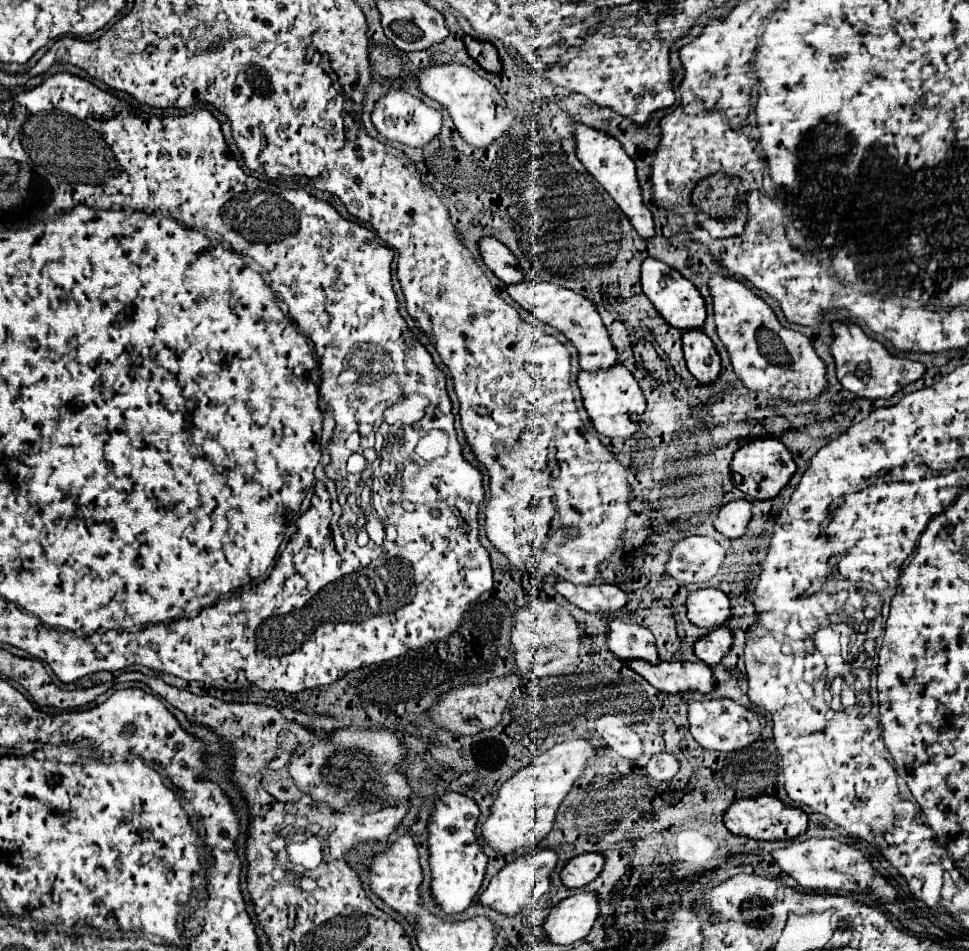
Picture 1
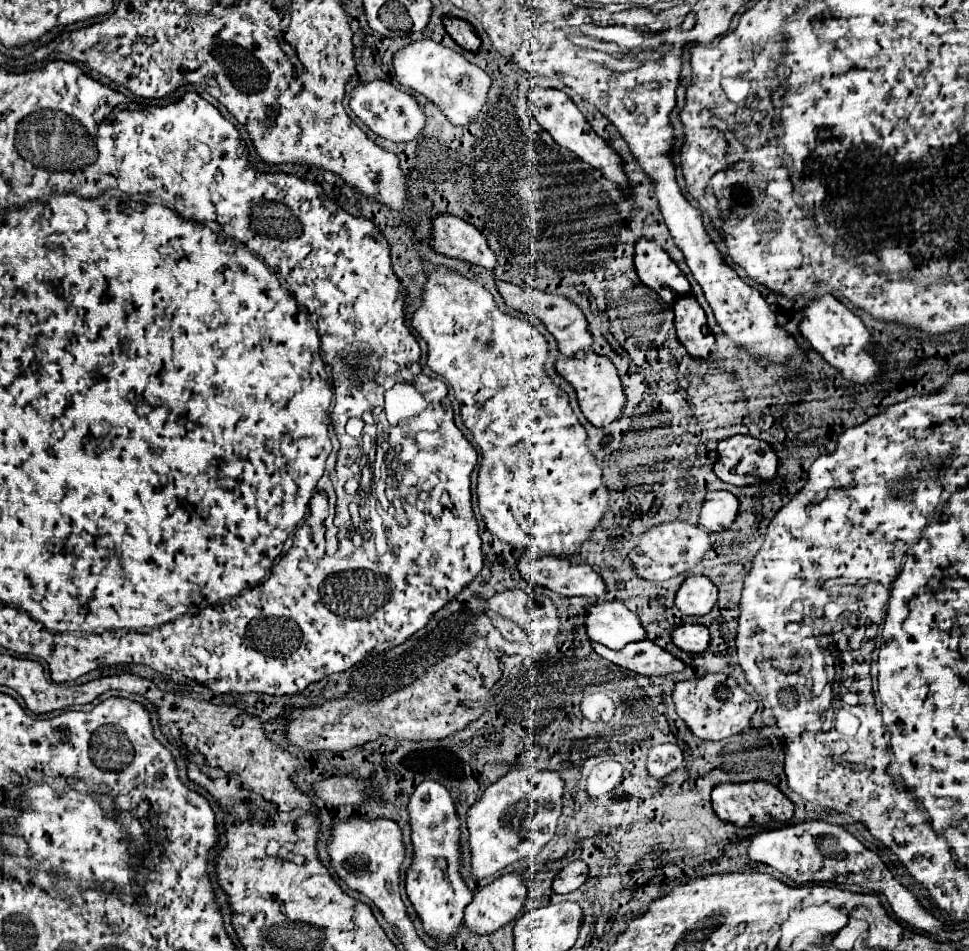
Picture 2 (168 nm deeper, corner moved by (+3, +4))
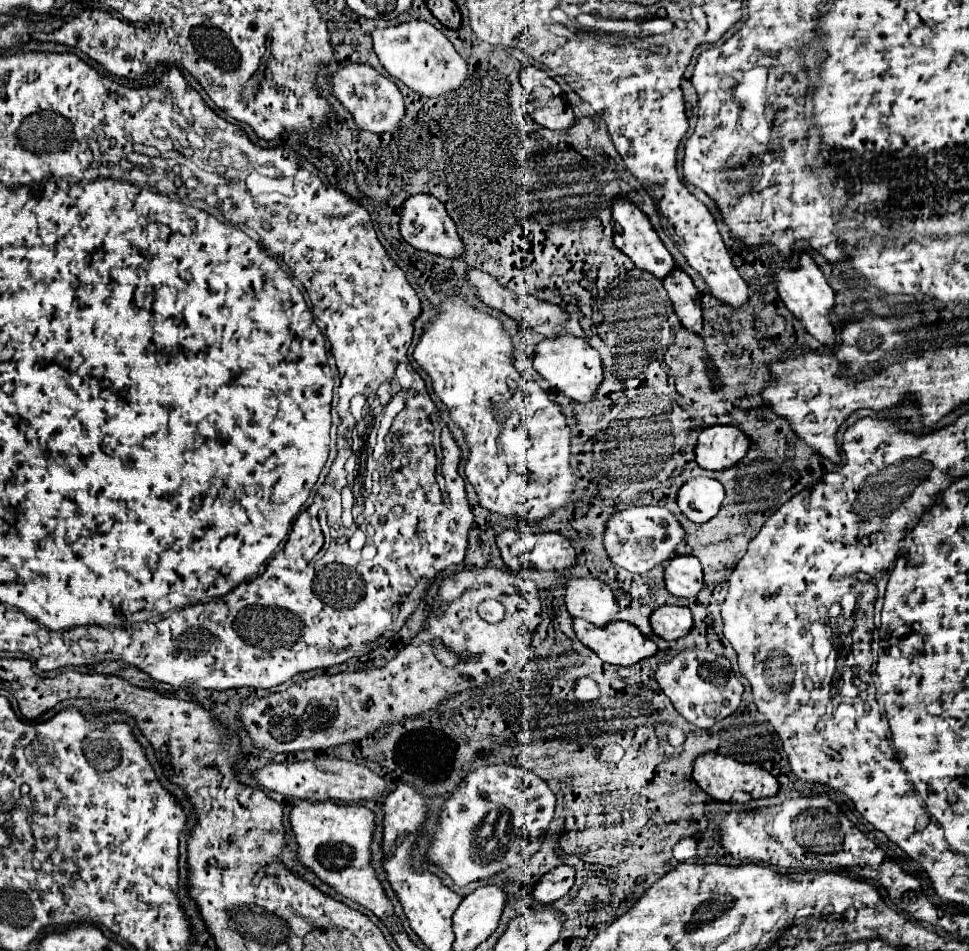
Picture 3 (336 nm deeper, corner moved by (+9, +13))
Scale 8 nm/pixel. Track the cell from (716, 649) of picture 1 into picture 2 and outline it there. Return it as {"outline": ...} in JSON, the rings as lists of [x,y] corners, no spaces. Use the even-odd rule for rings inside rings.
{"outline":[[[682,624],[672,632],[672,642],[684,652],[704,652],[710,642],[710,632],[702,624]]]}

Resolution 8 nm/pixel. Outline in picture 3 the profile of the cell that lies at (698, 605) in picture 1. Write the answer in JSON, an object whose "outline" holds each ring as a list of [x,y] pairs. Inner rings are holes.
{"outline":[[[678,555],[666,567],[666,589],[676,597],[696,597],[702,589],[702,567],[692,555]]]}

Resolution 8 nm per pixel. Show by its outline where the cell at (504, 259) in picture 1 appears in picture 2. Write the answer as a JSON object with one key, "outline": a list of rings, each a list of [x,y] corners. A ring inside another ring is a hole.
{"outline":[[[438,214],[432,220],[430,246],[446,258],[466,260],[486,270],[496,266],[496,256],[488,248],[486,238],[468,222],[450,214]]]}

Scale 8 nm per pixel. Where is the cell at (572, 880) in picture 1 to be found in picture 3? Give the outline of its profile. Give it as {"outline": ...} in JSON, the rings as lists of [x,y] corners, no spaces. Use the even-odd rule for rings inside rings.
{"outline":[[[558,865],[558,867],[550,869],[536,883],[536,889],[534,889],[536,901],[548,903],[548,901],[556,901],[562,895],[566,895],[568,889],[574,885],[574,875],[576,875],[576,871],[570,865]]]}

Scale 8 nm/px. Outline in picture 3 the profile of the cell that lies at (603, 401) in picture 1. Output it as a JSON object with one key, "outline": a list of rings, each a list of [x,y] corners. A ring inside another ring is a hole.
{"outline":[[[574,335],[540,341],[534,351],[534,369],[546,381],[550,381],[550,385],[554,389],[558,389],[560,393],[564,393],[566,397],[570,397],[582,405],[594,401],[596,391],[600,389],[600,385],[604,381],[604,365],[602,365],[600,353],[596,349],[592,349],[584,339],[574,337]]]}

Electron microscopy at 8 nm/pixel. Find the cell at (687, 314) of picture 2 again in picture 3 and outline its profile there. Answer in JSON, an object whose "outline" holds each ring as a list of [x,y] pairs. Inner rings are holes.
{"outline":[[[678,267],[670,277],[664,279],[664,289],[668,291],[668,297],[674,303],[674,311],[686,331],[700,333],[702,331],[702,307],[700,307],[700,295],[694,287],[692,279],[682,273]]]}

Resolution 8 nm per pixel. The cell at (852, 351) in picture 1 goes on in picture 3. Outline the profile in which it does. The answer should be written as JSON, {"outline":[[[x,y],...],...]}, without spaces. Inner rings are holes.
{"outline":[[[802,255],[798,267],[794,267],[794,269],[774,269],[774,273],[778,277],[778,293],[784,301],[784,305],[788,307],[788,311],[796,319],[802,321],[802,325],[806,327],[806,331],[814,339],[818,339],[826,347],[832,347],[834,345],[834,325],[830,323],[830,313],[834,309],[836,293],[832,291],[832,287],[824,279],[824,275],[818,269],[818,265],[814,263],[814,259],[810,255]]]}

